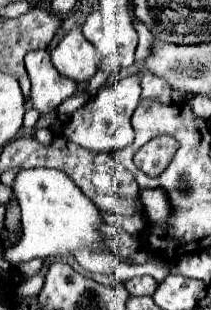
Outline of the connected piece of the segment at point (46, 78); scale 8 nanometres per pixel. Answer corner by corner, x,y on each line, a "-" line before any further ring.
46,49
26,55
26,71
32,81
32,103
40,113
56,109
76,93
76,83
54,69

